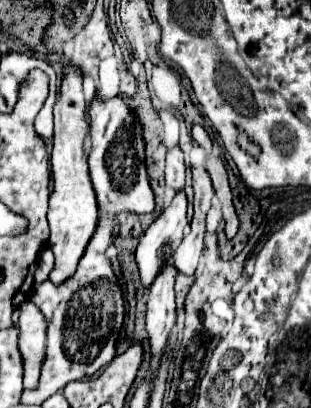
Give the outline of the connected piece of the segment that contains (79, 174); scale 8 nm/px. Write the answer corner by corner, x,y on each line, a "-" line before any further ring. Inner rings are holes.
68,64
64,68
64,82
54,106
54,148
50,158
54,192
50,194
48,222
50,222
50,248
56,258
50,272
52,284
66,282
76,272
76,266
84,256
84,250
92,234
96,232
96,220
100,216
96,192
92,190
92,182
88,178
88,162
82,152
84,138
86,138
84,108
86,108
86,98
82,92
82,76
72,64

